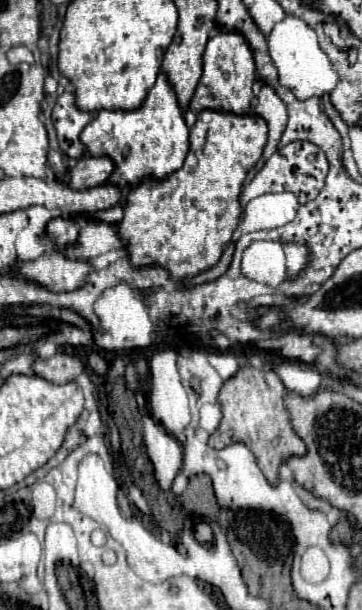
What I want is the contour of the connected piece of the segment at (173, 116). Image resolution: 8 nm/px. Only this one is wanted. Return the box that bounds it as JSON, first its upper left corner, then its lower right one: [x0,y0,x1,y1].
[80,71,190,187]

